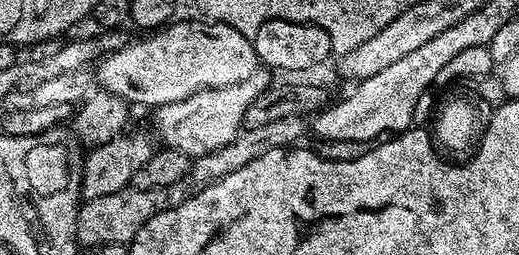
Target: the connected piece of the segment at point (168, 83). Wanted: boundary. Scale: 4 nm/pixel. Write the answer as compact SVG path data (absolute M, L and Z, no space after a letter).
M173 20L164 28L144 35L141 41L129 40L126 45L108 54L99 62L96 85L118 95L129 106L178 103L203 89L240 85L261 68L251 37L234 31L221 21Z

